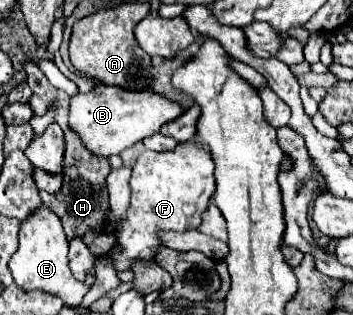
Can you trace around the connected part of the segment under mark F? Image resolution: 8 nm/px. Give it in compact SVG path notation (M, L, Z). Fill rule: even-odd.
M195 141L191 143L179 143L175 151L171 153L155 153L155 151L143 151L133 165L133 175L131 175L131 205L127 209L127 219L117 223L117 239L115 245L119 251L109 251L103 257L111 261L115 271L127 271L133 267L135 261L153 261L159 249L163 249L163 241L159 239L159 231L187 231L187 229L199 229L201 225L201 215L207 211L209 201L213 197L215 189L215 163L211 153L203 147L197 145Z

